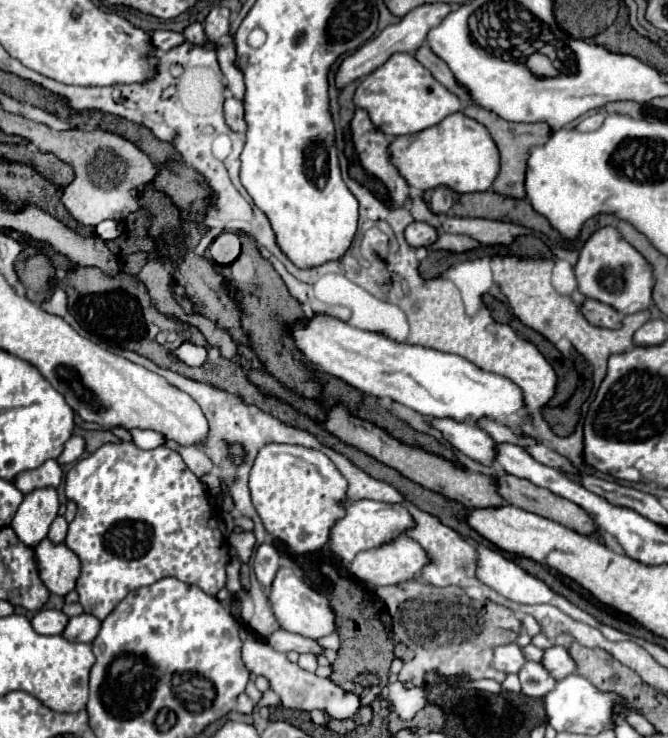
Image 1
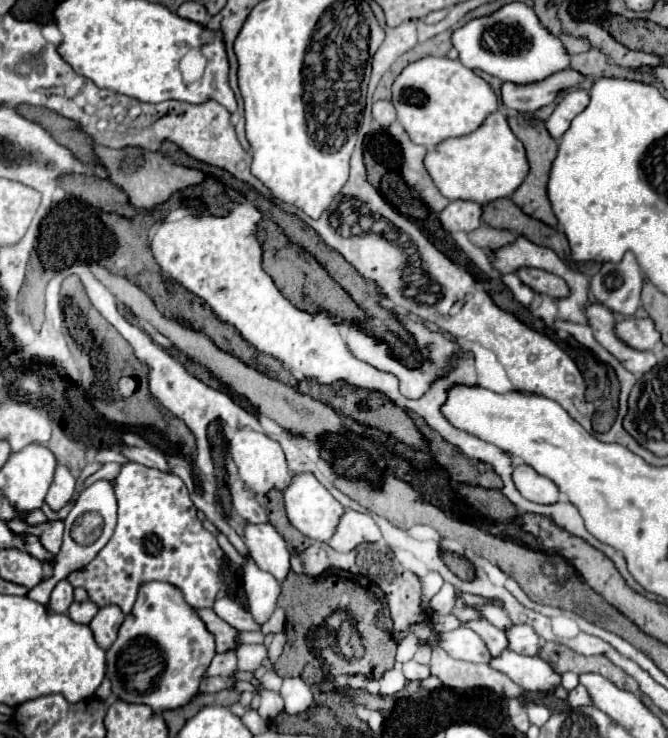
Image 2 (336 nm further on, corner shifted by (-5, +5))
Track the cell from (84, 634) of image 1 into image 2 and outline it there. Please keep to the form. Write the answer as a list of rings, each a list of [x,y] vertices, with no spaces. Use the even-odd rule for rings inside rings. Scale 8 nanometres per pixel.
[[[111,604],[111,606],[103,606],[97,616],[91,620],[89,628],[93,630],[93,636],[95,636],[95,642],[103,648],[103,650],[109,650],[109,646],[117,640],[117,632],[119,632],[119,626],[123,624],[125,620],[125,614],[121,612],[119,606]]]

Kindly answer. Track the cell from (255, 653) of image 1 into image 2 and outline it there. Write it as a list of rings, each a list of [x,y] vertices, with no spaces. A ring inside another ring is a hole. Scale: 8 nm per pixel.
[[[195,608],[195,612],[205,622],[205,628],[213,634],[217,652],[237,650],[237,642],[235,642],[237,632],[235,632],[235,628],[231,628],[229,624],[223,624],[223,620],[219,620],[215,616],[215,612],[211,612],[211,608]]]

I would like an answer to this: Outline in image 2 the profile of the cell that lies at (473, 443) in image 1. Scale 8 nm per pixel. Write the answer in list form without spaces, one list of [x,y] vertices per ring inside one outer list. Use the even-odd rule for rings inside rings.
[[[527,464],[515,466],[515,486],[523,498],[535,504],[555,504],[559,502],[559,488],[553,480],[541,476]]]

